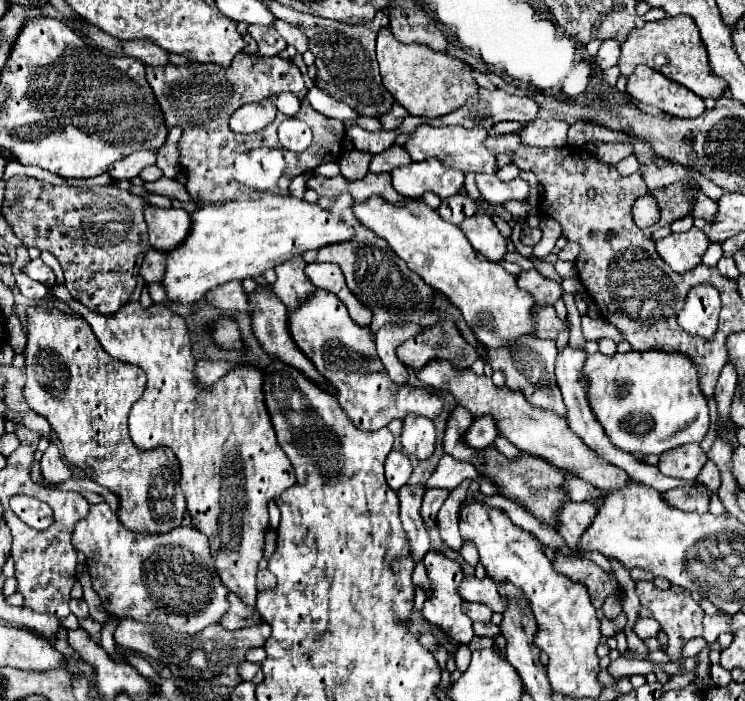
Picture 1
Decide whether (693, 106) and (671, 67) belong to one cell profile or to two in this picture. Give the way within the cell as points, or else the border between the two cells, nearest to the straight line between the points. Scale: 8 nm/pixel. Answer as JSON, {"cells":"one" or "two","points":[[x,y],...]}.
{"cells":"two","points":[[628,76],[632,75],[638,65],[648,65],[650,69],[659,71],[668,79],[680,83],[680,85],[693,91],[698,97],[708,102]]}

